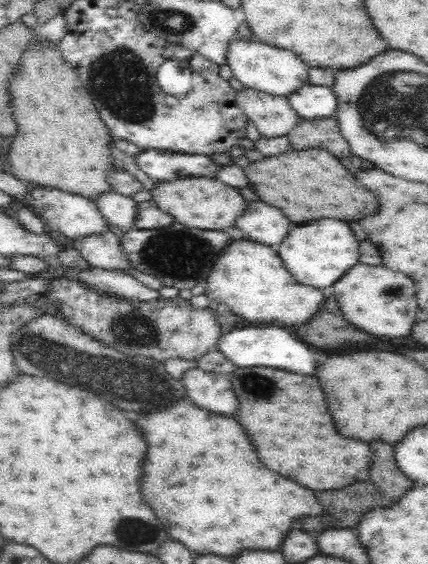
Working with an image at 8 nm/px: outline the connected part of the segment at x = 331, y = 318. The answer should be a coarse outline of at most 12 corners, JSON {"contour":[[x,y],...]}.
{"contour":[[331,287],[296,337],[314,347],[348,347],[370,335],[344,321]]}

